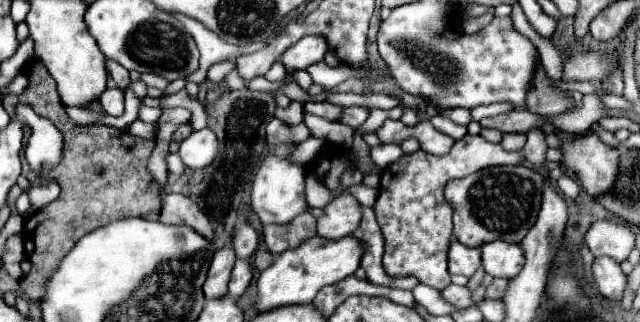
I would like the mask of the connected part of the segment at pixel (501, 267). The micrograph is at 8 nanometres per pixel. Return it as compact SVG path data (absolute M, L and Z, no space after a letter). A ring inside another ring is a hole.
M493 241L481 247L481 263L483 263L485 273L491 277L513 279L521 271L525 257L519 245L505 243L505 241Z

